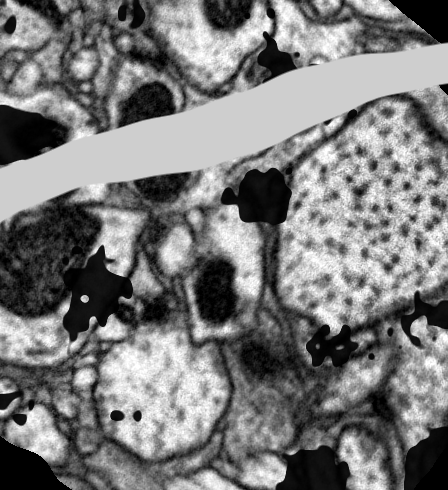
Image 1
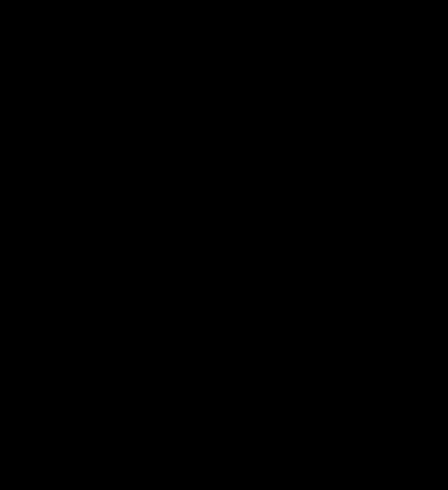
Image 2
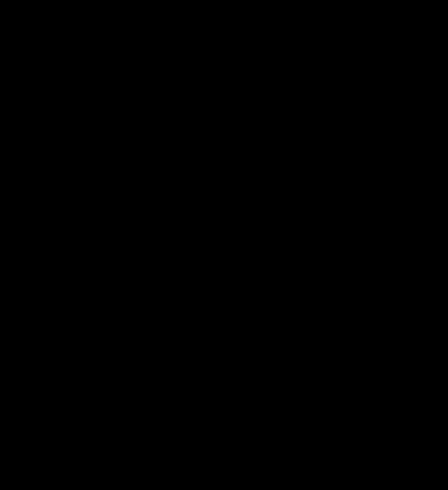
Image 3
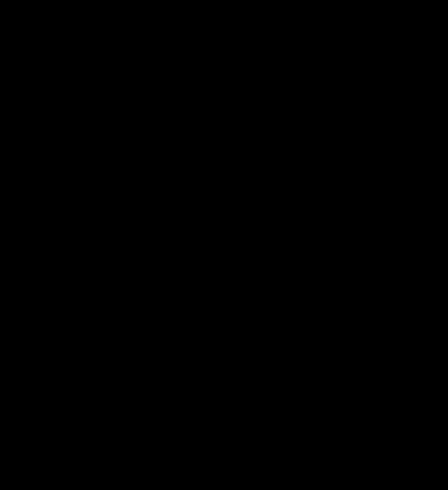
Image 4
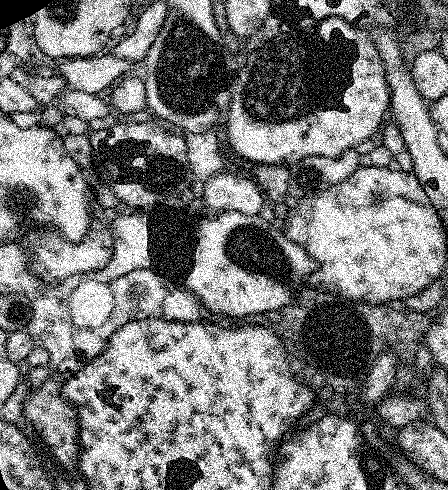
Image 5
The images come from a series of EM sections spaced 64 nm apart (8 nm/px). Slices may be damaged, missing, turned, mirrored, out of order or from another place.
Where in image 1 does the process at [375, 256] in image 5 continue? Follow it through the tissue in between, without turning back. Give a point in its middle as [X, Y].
[159, 396]

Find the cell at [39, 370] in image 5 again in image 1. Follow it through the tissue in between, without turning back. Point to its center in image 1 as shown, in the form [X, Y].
[381, 47]

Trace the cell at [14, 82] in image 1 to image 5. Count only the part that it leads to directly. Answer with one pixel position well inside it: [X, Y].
[93, 75]

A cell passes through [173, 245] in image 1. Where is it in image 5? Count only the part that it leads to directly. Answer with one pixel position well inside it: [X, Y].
[225, 190]

